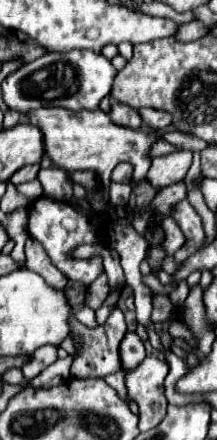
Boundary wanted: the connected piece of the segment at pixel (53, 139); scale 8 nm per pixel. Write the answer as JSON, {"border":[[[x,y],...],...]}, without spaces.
{"border":[[[39,108],[27,114],[29,122],[37,124],[43,130],[45,138],[45,154],[53,160],[55,166],[63,170],[93,170],[101,174],[104,196],[109,201],[111,172],[119,162],[129,162],[135,170],[133,182],[137,184],[147,176],[151,166],[151,146],[161,140],[161,134],[155,128],[141,126],[139,130],[131,130],[111,122],[109,114],[103,110],[81,110],[71,112],[65,108]]]}

